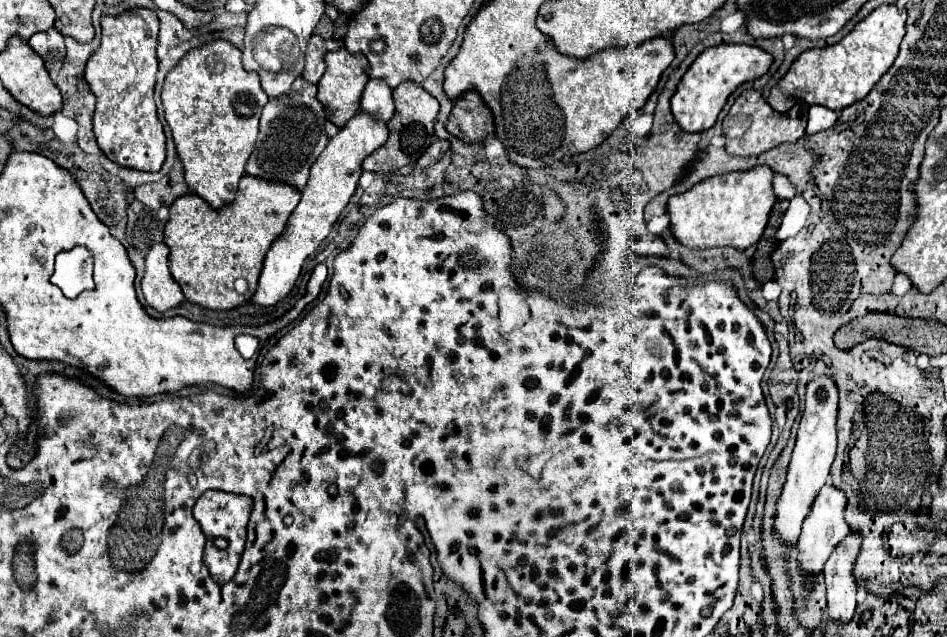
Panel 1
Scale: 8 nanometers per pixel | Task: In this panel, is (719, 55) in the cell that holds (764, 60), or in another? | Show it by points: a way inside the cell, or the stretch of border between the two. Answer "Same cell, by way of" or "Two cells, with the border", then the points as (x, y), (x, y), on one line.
Same cell, by way of (762, 58), (746, 59)

